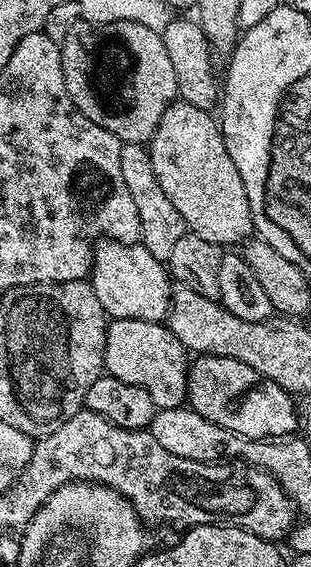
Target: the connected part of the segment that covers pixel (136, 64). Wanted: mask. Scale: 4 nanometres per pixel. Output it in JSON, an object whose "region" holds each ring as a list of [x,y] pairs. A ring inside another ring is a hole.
{"region":[[[80,18],[65,34],[63,43],[59,45],[61,54],[61,70],[65,74],[65,90],[69,90],[69,98],[73,98],[73,106],[89,118],[89,122],[97,122],[109,134],[113,134],[124,144],[150,145],[153,134],[170,104],[175,103],[177,90],[177,74],[173,70],[173,62],[165,51],[165,42],[156,29],[141,26],[141,22],[113,22],[112,24],[92,24],[90,20]]]}

